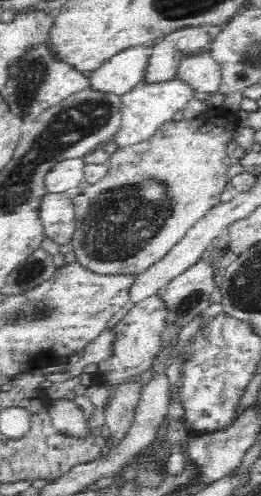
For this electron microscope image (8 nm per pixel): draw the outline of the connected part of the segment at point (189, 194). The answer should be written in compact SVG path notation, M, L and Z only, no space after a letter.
M227 107L208 108L204 113L201 112L195 119L183 119L183 121L167 121L163 125L157 127L157 131L153 135L149 135L147 139L139 140L134 144L121 144L112 153L106 161L104 174L99 178L97 183L90 187L83 188L82 192L71 199L74 209L74 232L71 236L70 243L73 246L73 252L79 263L91 271L101 272L137 272L142 273L150 265L159 261L172 247L175 247L187 233L187 230L195 225L210 209L216 207L220 203L220 196L227 185L227 171L233 165L233 159L229 158L229 143L233 143L235 131L239 129L240 122L237 112L227 109Z

